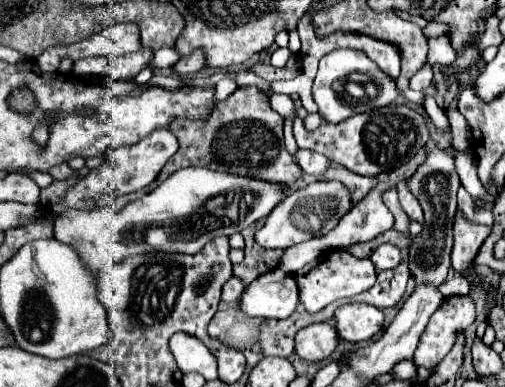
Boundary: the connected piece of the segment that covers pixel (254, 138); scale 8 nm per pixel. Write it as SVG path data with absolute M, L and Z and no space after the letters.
M238 87L228 99L216 103L210 119L206 121L176 119L170 125L170 131L180 141L180 149L146 189L142 189L140 193L130 193L122 197L100 197L98 205L110 207L112 211L122 211L124 205L134 201L138 195L152 191L154 187L158 187L164 179L168 179L174 171L182 167L208 167L216 171L284 183L290 189L302 173L294 157L284 147L282 127L284 127L284 119L270 107L268 95L264 95L258 87Z

